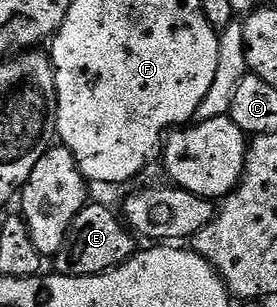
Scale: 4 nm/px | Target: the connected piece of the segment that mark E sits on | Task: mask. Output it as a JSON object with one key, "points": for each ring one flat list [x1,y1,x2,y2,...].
{"points":[[87,202,86,208,70,222,60,253,53,256,53,270,60,275,99,275,127,263,136,253,136,236,109,207]]}

